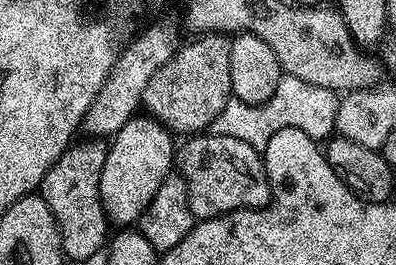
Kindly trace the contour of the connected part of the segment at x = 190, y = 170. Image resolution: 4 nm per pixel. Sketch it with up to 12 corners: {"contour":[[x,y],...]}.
{"contour":[[215,132],[179,149],[197,221],[264,209],[258,150]]}

